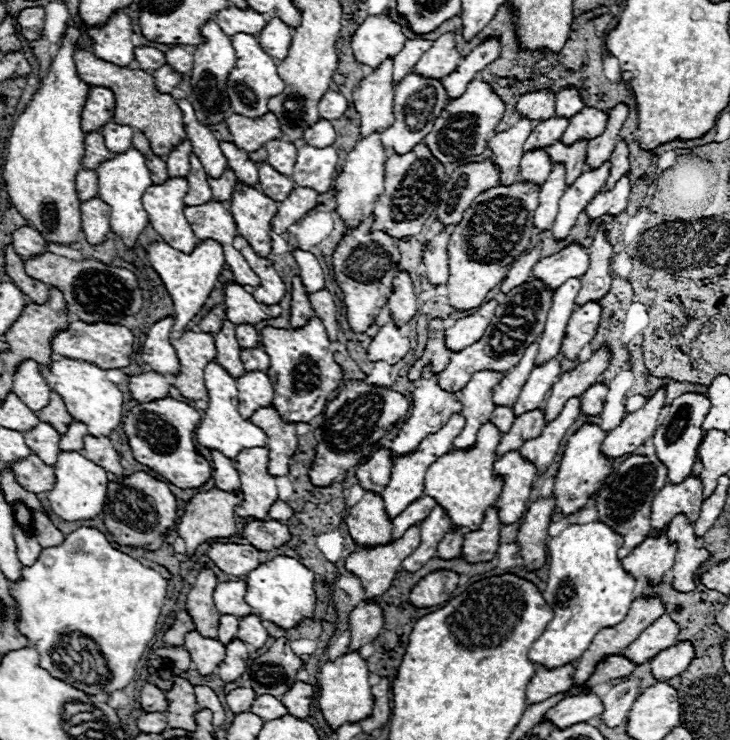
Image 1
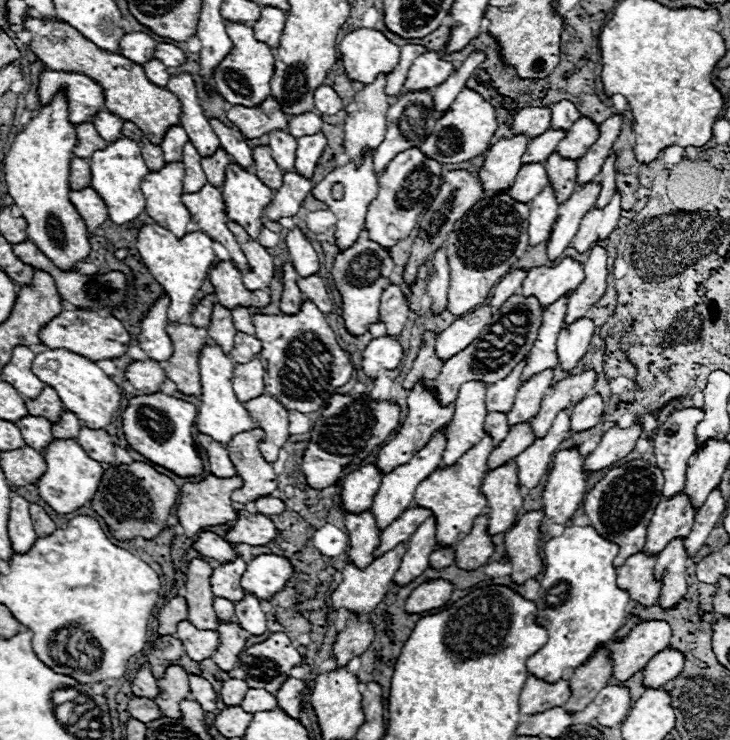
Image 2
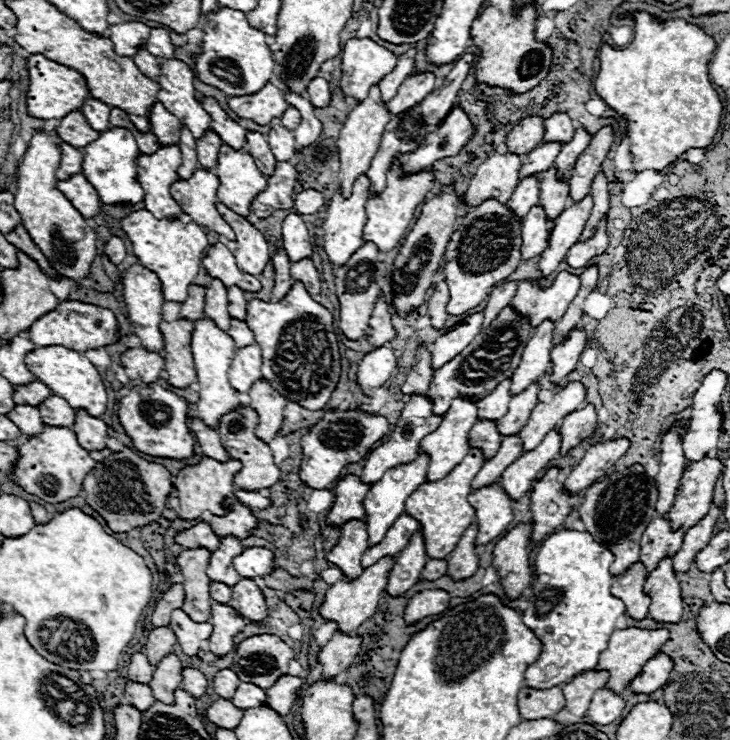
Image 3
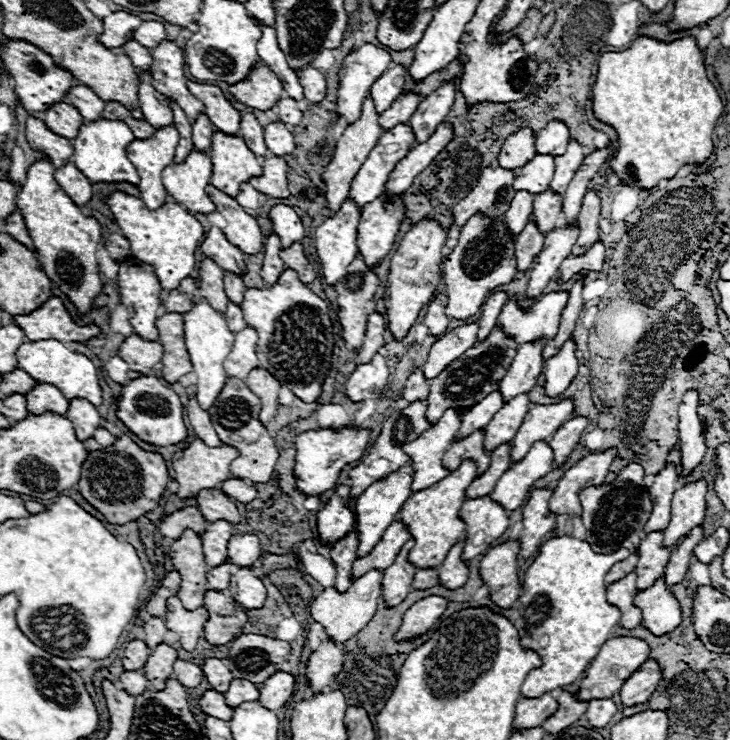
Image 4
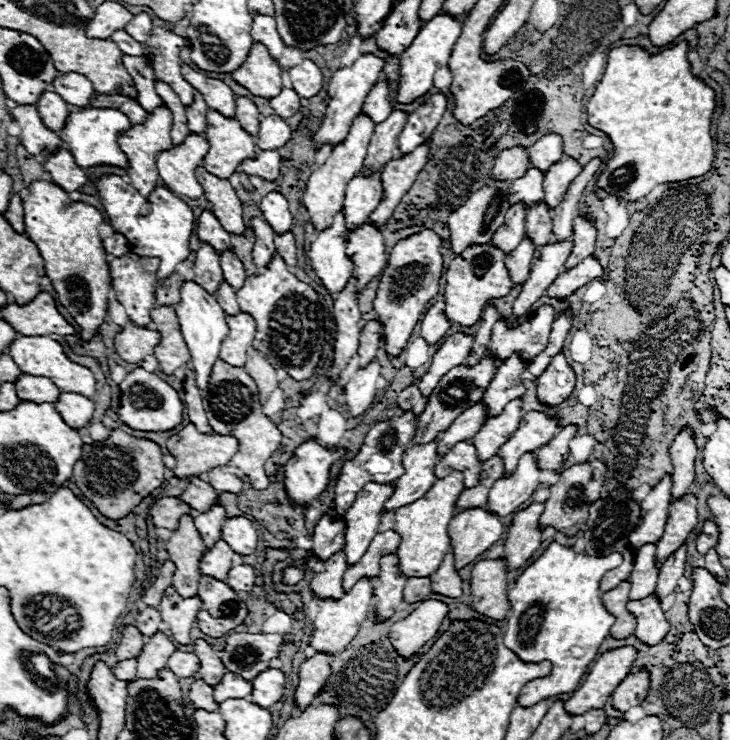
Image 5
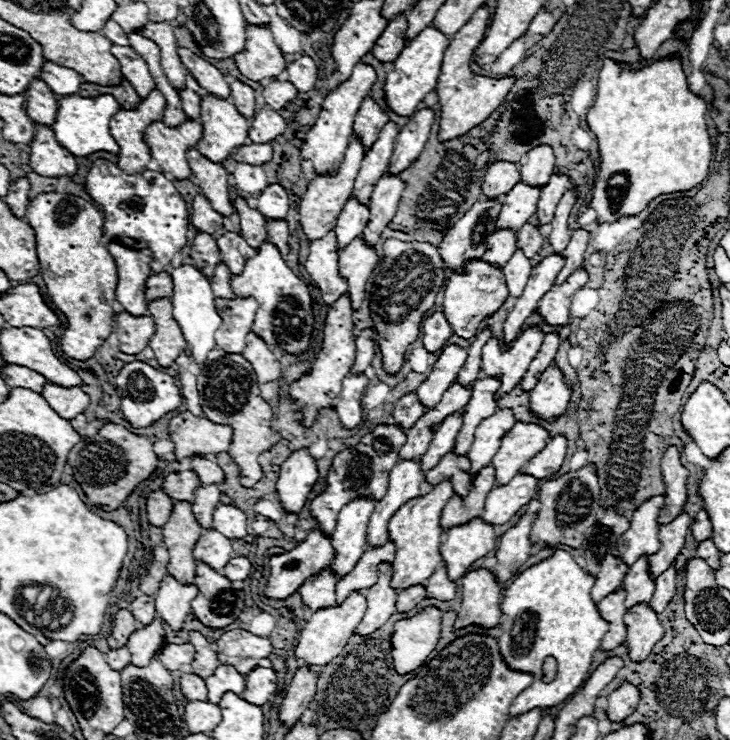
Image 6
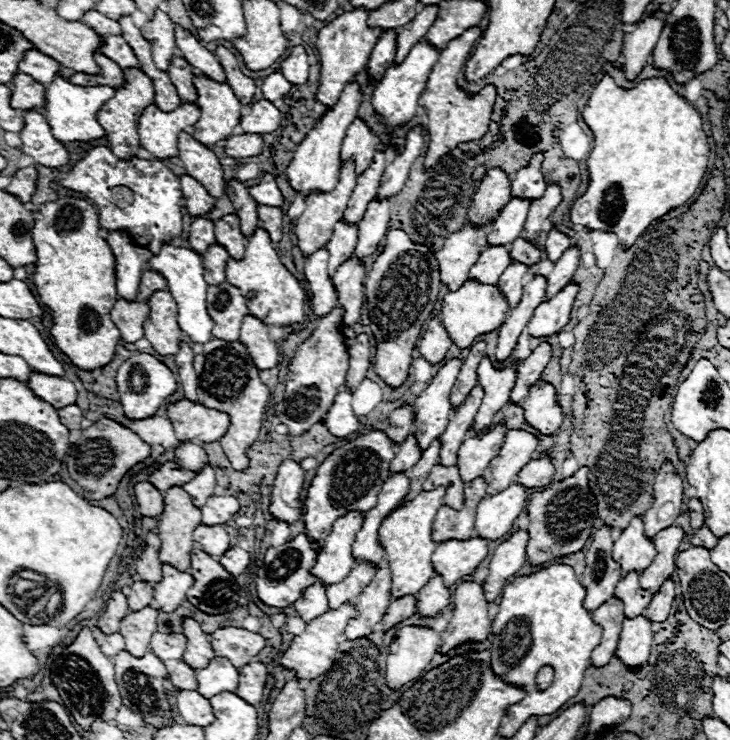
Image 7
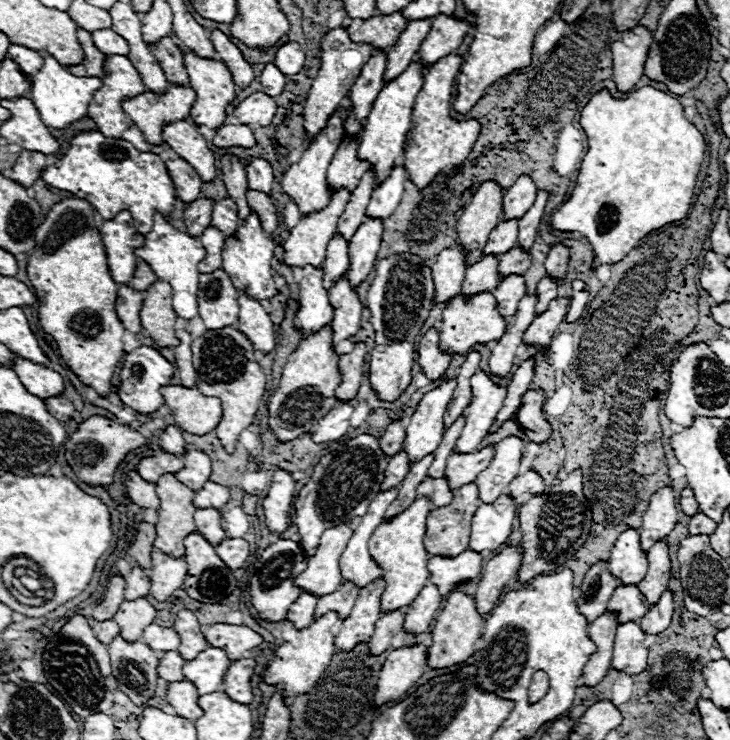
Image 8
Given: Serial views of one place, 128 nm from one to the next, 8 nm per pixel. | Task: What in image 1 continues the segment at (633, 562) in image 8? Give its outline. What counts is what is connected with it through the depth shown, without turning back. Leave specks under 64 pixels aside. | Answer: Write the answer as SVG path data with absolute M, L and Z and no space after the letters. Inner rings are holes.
M682 394L676 398L668 408L662 410L662 420L652 436L658 460L668 466L668 480L670 482L682 482L682 478L688 478L692 472L692 466L698 456L700 442L704 438L702 422L710 410L710 402L704 394Z

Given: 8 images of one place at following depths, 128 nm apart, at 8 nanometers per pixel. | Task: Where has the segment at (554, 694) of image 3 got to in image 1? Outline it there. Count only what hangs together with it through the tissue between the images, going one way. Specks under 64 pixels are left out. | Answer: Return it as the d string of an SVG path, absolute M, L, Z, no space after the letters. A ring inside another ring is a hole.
M536 666L534 678L530 680L530 686L526 690L526 704L530 706L554 694L566 694L566 690L572 688L572 676L574 676L574 666L560 666L556 670L546 670L542 666Z

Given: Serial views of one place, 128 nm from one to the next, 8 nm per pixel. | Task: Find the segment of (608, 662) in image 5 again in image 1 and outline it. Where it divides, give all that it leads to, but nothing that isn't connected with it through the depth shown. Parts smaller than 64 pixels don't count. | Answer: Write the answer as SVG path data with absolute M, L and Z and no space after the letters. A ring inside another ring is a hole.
M664 614L662 618L656 618L630 646L626 646L624 654L626 658L630 658L630 662L636 662L636 666L640 666L646 660L652 660L660 650L674 646L678 642L676 636L676 622Z

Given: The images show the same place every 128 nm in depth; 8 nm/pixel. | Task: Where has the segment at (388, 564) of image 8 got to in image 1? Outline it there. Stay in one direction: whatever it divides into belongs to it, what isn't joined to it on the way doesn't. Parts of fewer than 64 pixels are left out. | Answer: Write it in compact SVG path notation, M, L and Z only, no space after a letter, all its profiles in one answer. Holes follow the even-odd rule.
M486 422L480 428L478 440L474 442L474 446L470 446L466 450L450 450L442 458L438 458L430 466L430 470L426 470L424 494L432 496L446 510L446 514L452 522L452 530L464 530L464 532L476 530L482 522L486 508L490 508L496 502L496 498L502 490L502 480L494 478L492 470L494 470L496 446L498 446L500 438L502 438L502 434L498 432L498 428L490 422Z

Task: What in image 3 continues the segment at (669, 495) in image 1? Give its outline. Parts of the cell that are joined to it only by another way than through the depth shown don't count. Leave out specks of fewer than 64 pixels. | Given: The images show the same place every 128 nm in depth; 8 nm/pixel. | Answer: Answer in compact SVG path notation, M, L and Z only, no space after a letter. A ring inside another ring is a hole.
M656 516L650 526L646 526L640 542L640 562L646 566L648 574L662 558L672 558L680 550L684 532L684 528L672 532L668 516Z

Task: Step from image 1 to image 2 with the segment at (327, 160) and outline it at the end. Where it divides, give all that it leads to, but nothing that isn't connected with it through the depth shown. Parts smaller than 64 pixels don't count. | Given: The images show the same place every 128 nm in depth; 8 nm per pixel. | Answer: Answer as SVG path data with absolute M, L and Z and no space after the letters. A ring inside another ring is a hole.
M322 132L312 134L312 136L300 136L298 138L298 150L296 150L296 170L306 176L312 178L314 174L314 166L322 154L326 146L326 138Z

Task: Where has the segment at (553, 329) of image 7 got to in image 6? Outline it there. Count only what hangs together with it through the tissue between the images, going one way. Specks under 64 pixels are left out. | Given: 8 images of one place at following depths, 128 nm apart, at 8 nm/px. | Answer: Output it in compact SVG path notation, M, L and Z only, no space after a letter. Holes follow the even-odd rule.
M578 268L562 286L554 286L548 294L538 302L538 314L550 326L566 326L570 320L570 302L576 292L588 282L588 274Z

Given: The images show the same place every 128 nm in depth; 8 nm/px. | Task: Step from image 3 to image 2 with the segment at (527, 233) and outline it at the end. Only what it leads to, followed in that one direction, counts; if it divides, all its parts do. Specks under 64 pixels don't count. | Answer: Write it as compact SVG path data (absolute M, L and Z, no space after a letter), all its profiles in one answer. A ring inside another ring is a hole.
M546 186L538 198L530 202L530 220L528 220L528 242L530 246L542 244L550 238L552 226L556 222L558 202L554 198L552 186Z

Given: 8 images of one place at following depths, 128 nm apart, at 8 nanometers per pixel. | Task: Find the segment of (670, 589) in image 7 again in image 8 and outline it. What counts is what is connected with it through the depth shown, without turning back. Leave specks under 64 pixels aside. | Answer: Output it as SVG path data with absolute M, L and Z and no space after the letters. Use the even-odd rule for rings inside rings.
M666 590L666 592L662 594L662 598L658 600L658 604L652 606L652 608L644 614L644 618L640 620L640 626L642 626L642 630L644 630L646 634L654 634L654 636L656 636L656 634L664 632L664 630L670 626L672 614L674 614L674 598L672 598L672 592Z

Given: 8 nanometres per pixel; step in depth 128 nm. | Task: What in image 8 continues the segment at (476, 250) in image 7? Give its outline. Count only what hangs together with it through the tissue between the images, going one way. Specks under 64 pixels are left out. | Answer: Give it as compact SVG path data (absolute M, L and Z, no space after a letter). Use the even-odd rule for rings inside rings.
M456 244L454 248L442 250L436 258L428 262L434 278L434 304L440 302L450 302L454 294L460 294L464 274L466 274L466 264L464 264L464 252Z

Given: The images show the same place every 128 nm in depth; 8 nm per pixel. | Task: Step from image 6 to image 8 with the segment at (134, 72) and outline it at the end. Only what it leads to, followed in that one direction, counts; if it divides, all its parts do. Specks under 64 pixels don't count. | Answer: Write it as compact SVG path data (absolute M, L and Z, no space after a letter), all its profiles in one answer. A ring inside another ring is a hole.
M96 30L92 32L92 40L104 54L128 54L128 42L114 30Z

